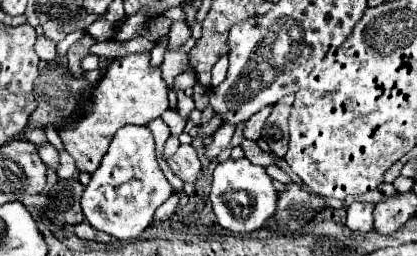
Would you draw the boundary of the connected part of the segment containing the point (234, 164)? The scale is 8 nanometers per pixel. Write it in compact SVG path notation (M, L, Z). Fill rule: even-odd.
M241 157L227 159L215 167L209 197L213 203L213 213L217 215L217 223L223 229L233 233L253 233L275 215L279 191L275 189L273 179L267 175L263 165L253 165L247 157Z

